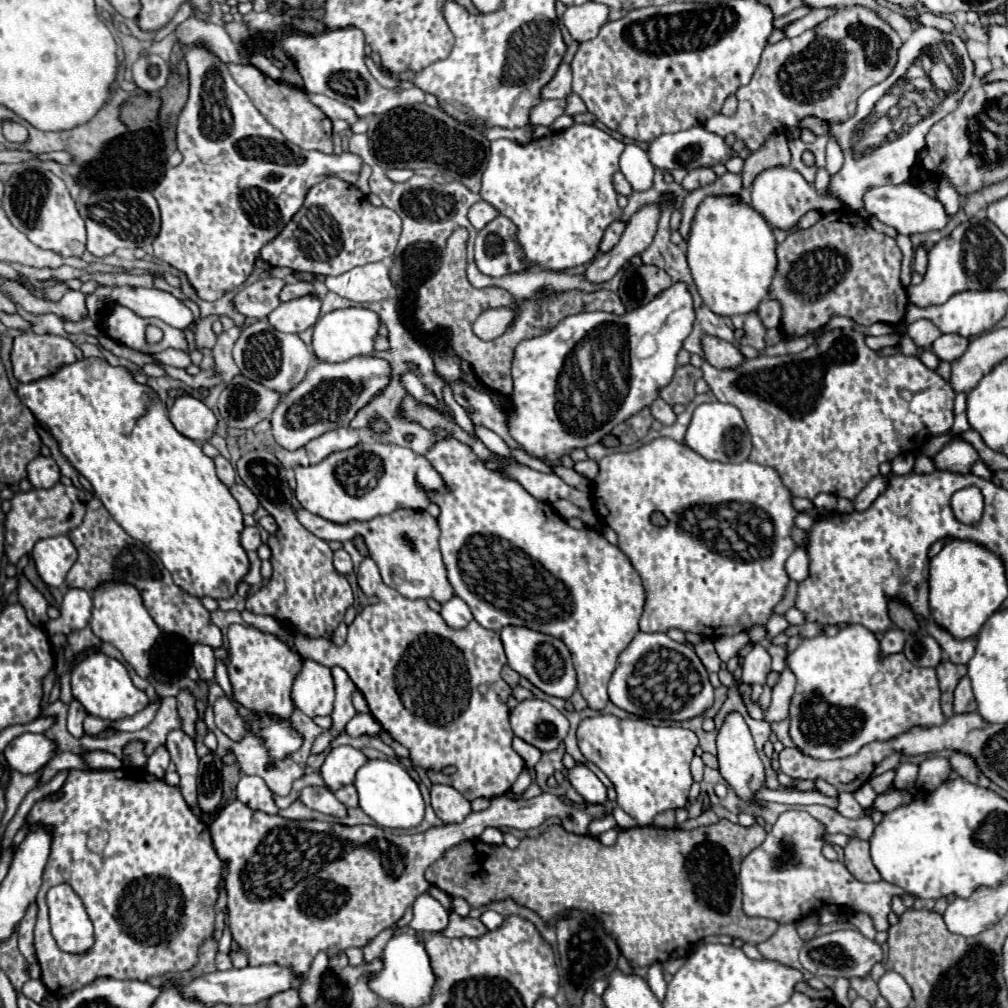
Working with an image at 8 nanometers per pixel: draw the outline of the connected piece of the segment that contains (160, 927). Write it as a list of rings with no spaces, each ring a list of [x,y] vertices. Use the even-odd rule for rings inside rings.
[[[70,769],[60,793],[60,799],[50,799],[50,795],[46,795],[36,801],[24,819],[30,827],[42,825],[52,829],[50,857],[36,899],[38,921],[34,929],[34,945],[46,989],[56,997],[64,997],[98,977],[146,981],[154,975],[180,973],[194,967],[200,945],[214,931],[220,859],[214,851],[208,827],[190,811],[180,789],[166,785],[144,769]],[[58,883],[68,883],[80,895],[94,925],[96,939],[86,955],[60,951],[50,933],[46,891]]]

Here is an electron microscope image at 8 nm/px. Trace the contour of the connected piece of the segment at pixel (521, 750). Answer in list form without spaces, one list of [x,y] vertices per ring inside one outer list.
[[[514,737],[512,747],[514,747],[514,751],[524,759],[526,767],[534,767],[534,765],[540,761],[540,755],[542,755],[542,753],[540,753],[536,747],[532,747],[532,745],[524,743],[520,737]]]

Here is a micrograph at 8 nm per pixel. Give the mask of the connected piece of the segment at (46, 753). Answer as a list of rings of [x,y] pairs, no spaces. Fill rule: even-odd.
[[[22,733],[8,743],[4,757],[20,773],[36,773],[56,755],[56,747],[42,733]]]

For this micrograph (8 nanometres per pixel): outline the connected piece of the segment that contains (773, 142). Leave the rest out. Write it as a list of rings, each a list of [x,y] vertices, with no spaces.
[[[776,133],[770,135],[764,145],[750,155],[750,159],[746,159],[744,163],[744,171],[742,171],[742,185],[750,187],[754,177],[770,167],[778,167],[778,165],[788,165],[790,163],[790,149],[788,149],[788,139],[784,133]]]

